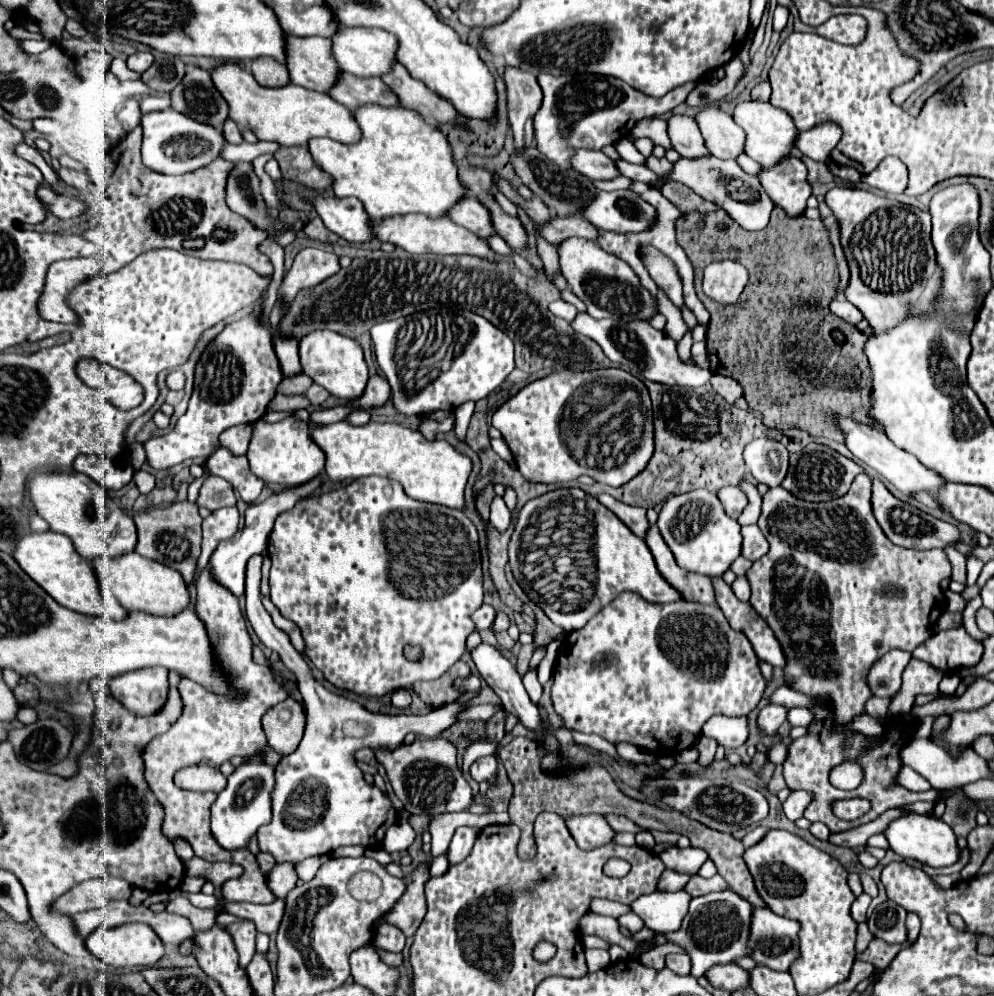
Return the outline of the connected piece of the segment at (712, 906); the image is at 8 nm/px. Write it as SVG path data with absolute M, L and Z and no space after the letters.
M730 888L720 892L710 892L690 900L688 912L676 932L664 934L668 942L686 950L692 960L692 976L704 976L716 964L732 964L740 958L750 958L750 922L752 922L754 906L732 892Z

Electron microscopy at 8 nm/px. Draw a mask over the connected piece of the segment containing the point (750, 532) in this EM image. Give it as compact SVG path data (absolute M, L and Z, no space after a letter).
M742 526L742 556L748 560L758 560L768 552L768 542L758 526Z

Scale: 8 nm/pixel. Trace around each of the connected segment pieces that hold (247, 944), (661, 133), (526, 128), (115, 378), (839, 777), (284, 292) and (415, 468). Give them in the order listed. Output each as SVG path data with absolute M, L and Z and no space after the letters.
M248 920L248 922L238 922L238 924L230 924L226 926L228 934L232 936L234 940L234 946L236 946L236 952L240 954L240 960L246 968L248 960L252 960L252 952L256 952L256 946L254 946L254 938L256 938L256 926Z
M652 118L652 120L640 120L640 124L636 124L634 132L628 134L628 140L634 142L636 138L642 136L650 136L654 144L662 146L664 150L672 150L670 138L668 138L668 124L662 118Z
M506 68L504 80L508 88L508 118L514 132L514 150L520 152L534 144L532 118L542 104L542 90L534 74L518 68Z
M82 358L76 364L76 374L88 388L102 392L102 396L118 410L136 408L144 400L144 390L132 376L128 376L122 370L104 366L98 360Z
M844 762L830 772L830 782L842 790L854 790L862 782L862 768L856 762Z
M318 248L300 250L294 258L290 272L284 276L278 288L278 302L282 304L292 302L298 290L312 288L320 284L320 280L326 280L326 276L336 274L338 270L340 270L340 262L336 254Z
M334 422L312 430L312 440L324 450L326 474L334 482L376 474L398 480L404 486L404 492L414 500L442 504L456 510L462 510L466 504L464 488L472 472L472 460L446 440L426 440L418 430L378 422L368 422L364 426Z

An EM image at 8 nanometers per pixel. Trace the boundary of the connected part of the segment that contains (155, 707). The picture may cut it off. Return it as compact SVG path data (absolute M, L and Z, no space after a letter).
M146 668L144 672L130 672L128 676L118 676L110 680L110 694L136 716L156 714L168 698L168 670L166 668Z

